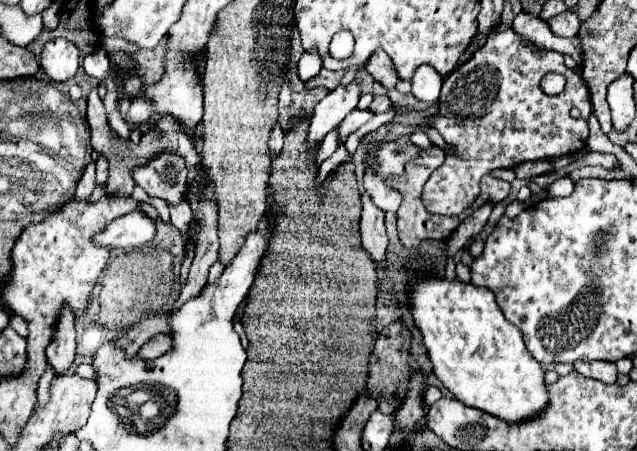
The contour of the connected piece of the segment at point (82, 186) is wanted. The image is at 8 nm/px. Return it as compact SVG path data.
M94 161L88 163L84 167L84 173L82 173L82 179L78 181L76 185L76 193L74 193L74 199L86 199L90 197L90 193L94 191L94 175L96 175L96 167L94 167Z

